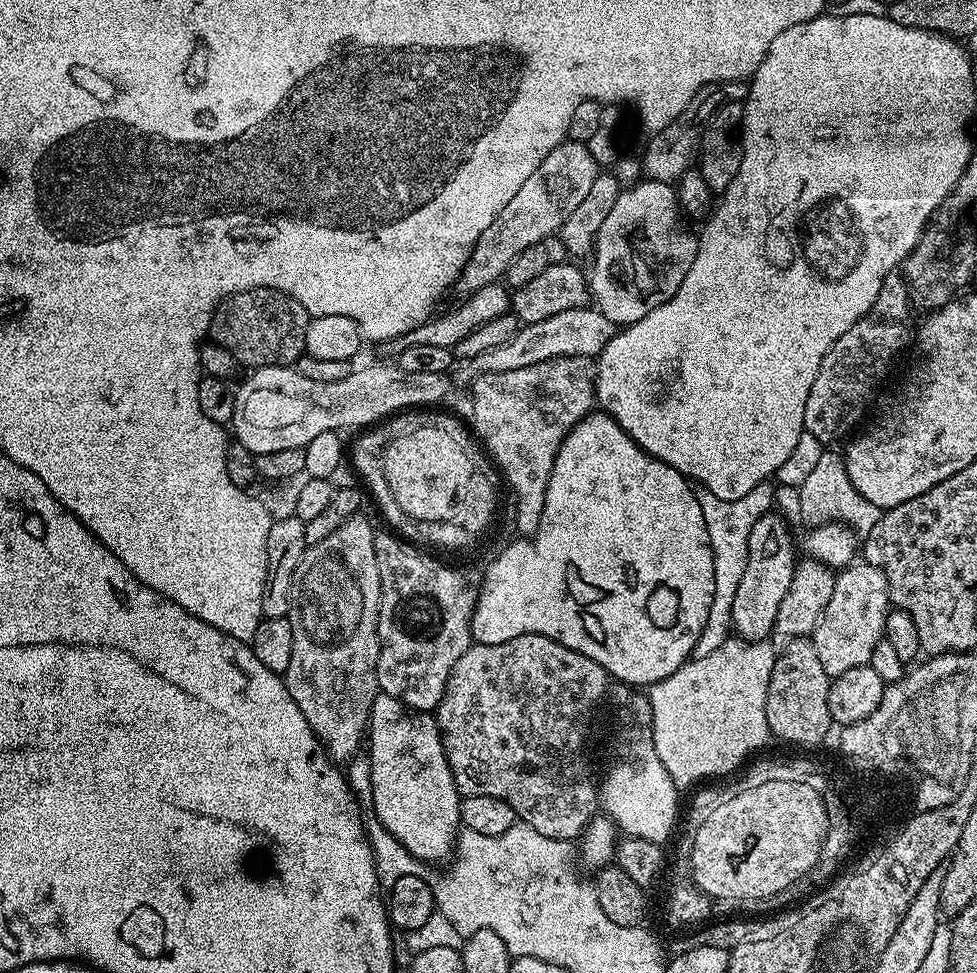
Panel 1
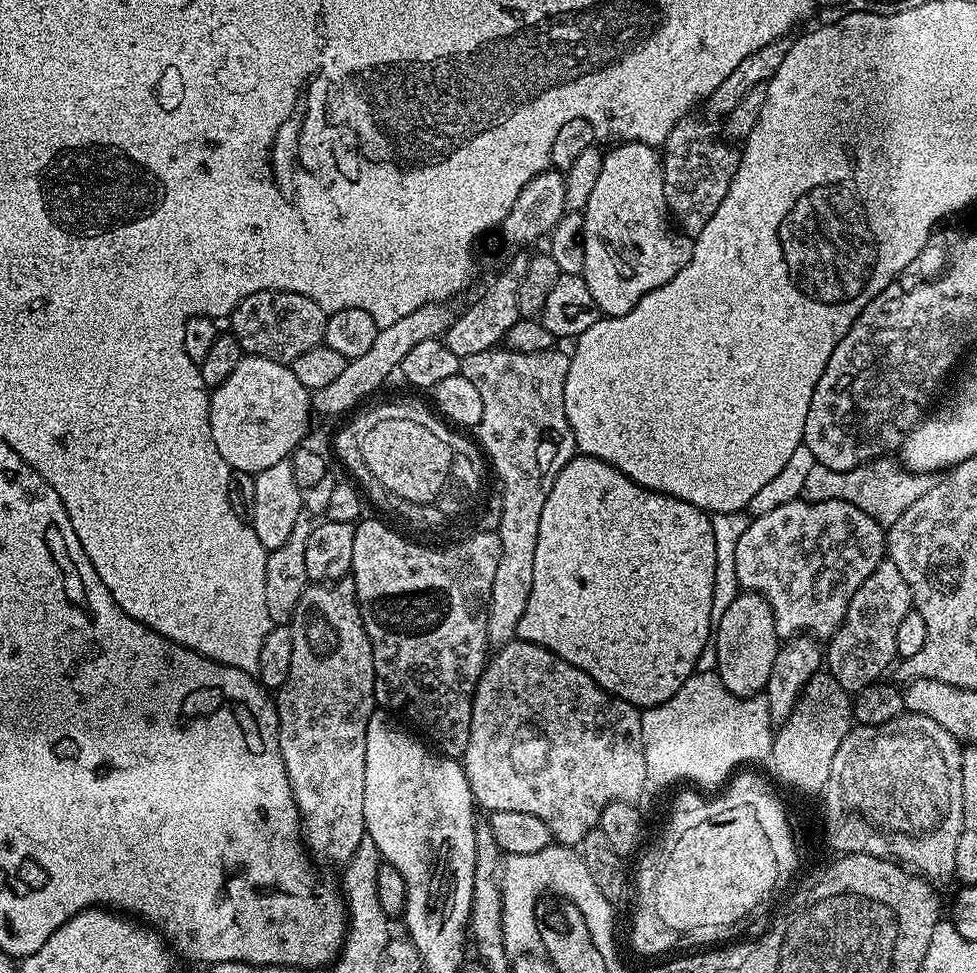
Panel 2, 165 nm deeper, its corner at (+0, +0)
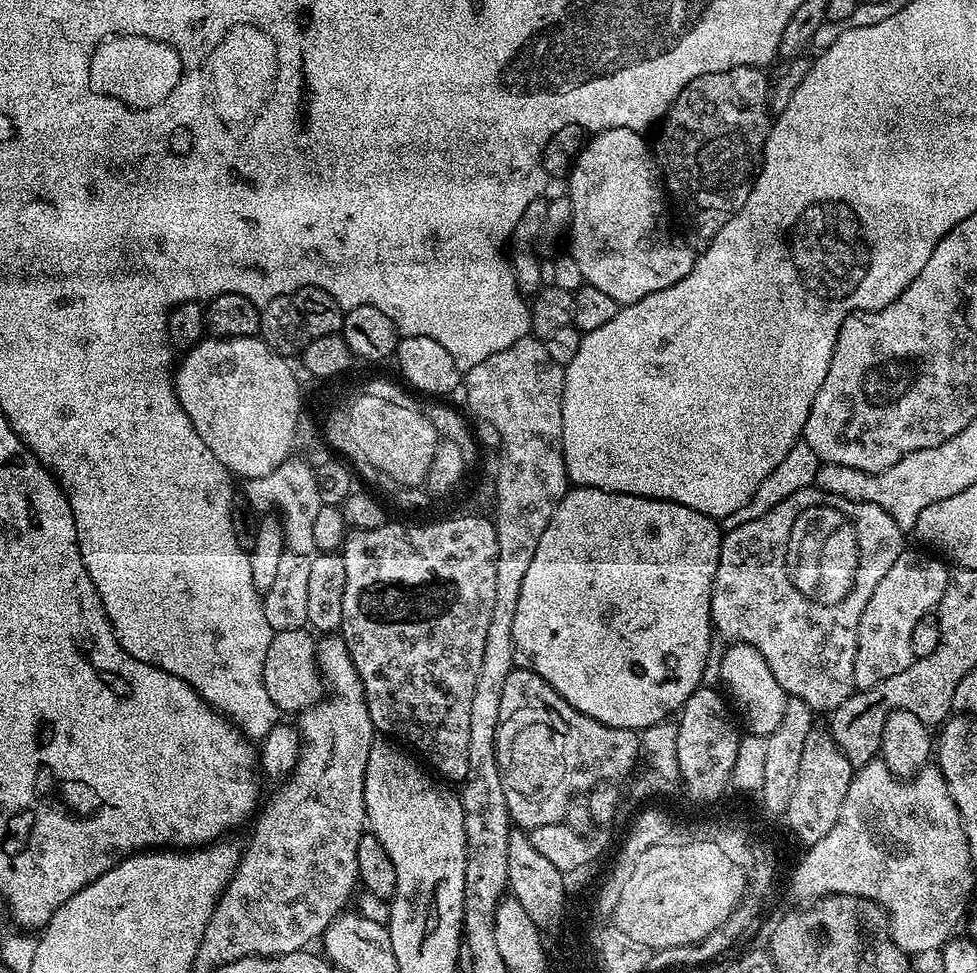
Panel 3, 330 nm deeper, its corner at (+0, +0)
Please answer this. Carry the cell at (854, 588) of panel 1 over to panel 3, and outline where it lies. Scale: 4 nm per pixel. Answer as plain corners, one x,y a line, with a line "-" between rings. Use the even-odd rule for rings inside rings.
901,552
898,562
886,570
882,582
878,582
874,594
870,594
866,610
862,610
862,618
858,622
858,650
854,658
857,689
872,688
886,678
894,678
894,674
902,674
902,670
913,662
910,638
914,635
914,625
918,618
935,613
950,579
949,565
943,559
924,552

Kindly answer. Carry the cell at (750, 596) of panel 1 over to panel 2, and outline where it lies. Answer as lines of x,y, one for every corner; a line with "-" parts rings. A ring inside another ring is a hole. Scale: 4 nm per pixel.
741,591
726,606
722,622
714,625
716,650
715,673
735,696
751,698
759,696
768,687
770,670
774,670
774,658
782,647
776,634
776,623
770,602
759,592

